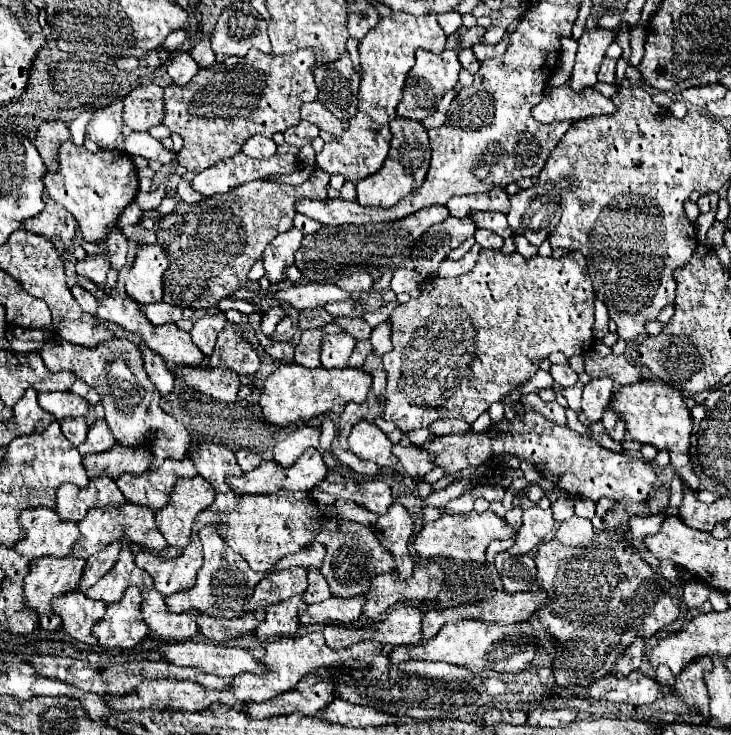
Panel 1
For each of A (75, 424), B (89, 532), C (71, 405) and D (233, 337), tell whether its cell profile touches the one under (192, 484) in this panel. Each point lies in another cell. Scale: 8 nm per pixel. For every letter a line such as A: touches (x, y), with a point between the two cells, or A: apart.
A: apart
B: touches (159, 529)
C: apart
D: apart

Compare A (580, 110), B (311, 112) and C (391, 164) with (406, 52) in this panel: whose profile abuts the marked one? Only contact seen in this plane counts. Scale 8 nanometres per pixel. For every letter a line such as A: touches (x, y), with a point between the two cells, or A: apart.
A: apart
B: touches (342, 130)
C: touches (387, 152)

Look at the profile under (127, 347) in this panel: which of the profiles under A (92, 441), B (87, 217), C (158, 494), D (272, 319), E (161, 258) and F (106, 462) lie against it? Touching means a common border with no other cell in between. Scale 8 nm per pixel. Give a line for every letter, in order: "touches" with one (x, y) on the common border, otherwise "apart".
A: touches (110, 430)
B: apart
C: touches (167, 458)
D: apart
E: apart
F: touches (138, 446)

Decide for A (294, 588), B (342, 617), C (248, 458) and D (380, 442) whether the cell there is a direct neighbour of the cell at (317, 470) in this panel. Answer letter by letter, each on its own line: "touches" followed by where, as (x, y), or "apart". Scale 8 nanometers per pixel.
A: apart
B: apart
C: touches (253, 469)
D: apart

